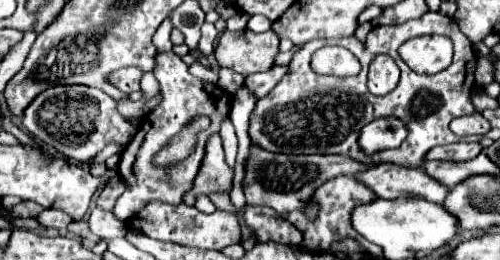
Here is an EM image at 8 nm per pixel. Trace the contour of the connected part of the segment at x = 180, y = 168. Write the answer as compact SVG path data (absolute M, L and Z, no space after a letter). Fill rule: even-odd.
M166 51L166 53L158 53L156 55L154 77L160 83L162 101L160 101L160 105L156 105L144 117L138 133L134 135L134 139L128 143L128 147L124 149L124 153L120 157L118 173L124 179L126 191L118 197L118 203L114 207L114 215L118 219L130 219L130 217L134 217L144 205L148 205L148 201L156 201L156 199L168 201L172 205L180 205L182 199L184 199L184 195L186 195L186 191L192 187L192 181L194 181L194 177L196 177L196 173L200 169L208 137L220 131L222 121L228 119L230 109L232 109L233 97L226 93L224 89L220 89L218 85L206 83L206 81L202 81L202 101L198 101L196 99L196 77L188 71L188 65L174 51ZM194 115L208 115L212 119L212 127L208 131L202 131L198 135L198 149L190 157L190 161L184 161L184 163L176 165L170 173L160 173L160 169L154 169L154 165L150 161L152 153L156 153L164 143L168 143L168 139L172 135L176 135L178 131L182 131L182 127Z

